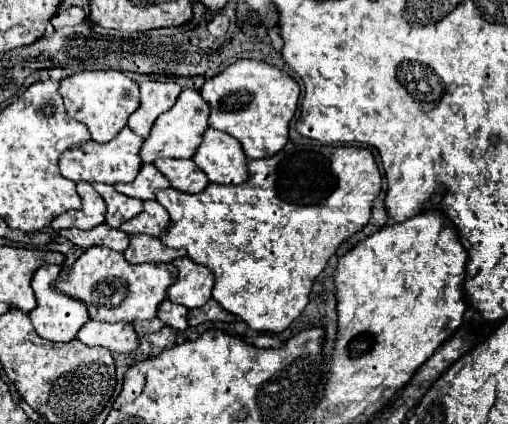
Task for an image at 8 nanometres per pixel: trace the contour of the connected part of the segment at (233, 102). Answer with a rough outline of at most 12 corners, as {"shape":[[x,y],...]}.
{"shape":[[240,59],[200,95],[248,159],[288,143],[300,87]]}

